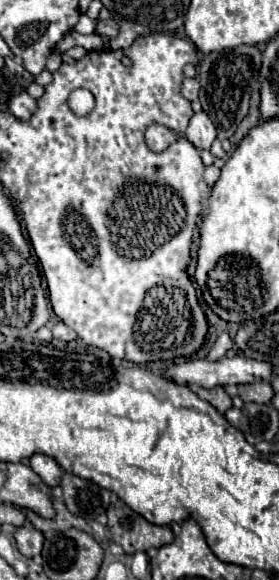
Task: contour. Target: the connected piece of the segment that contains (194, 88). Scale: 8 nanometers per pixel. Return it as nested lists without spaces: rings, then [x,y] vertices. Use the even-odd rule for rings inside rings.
[[[185,79],[181,85],[183,97],[189,101],[197,101],[199,99],[199,81],[197,79]]]

